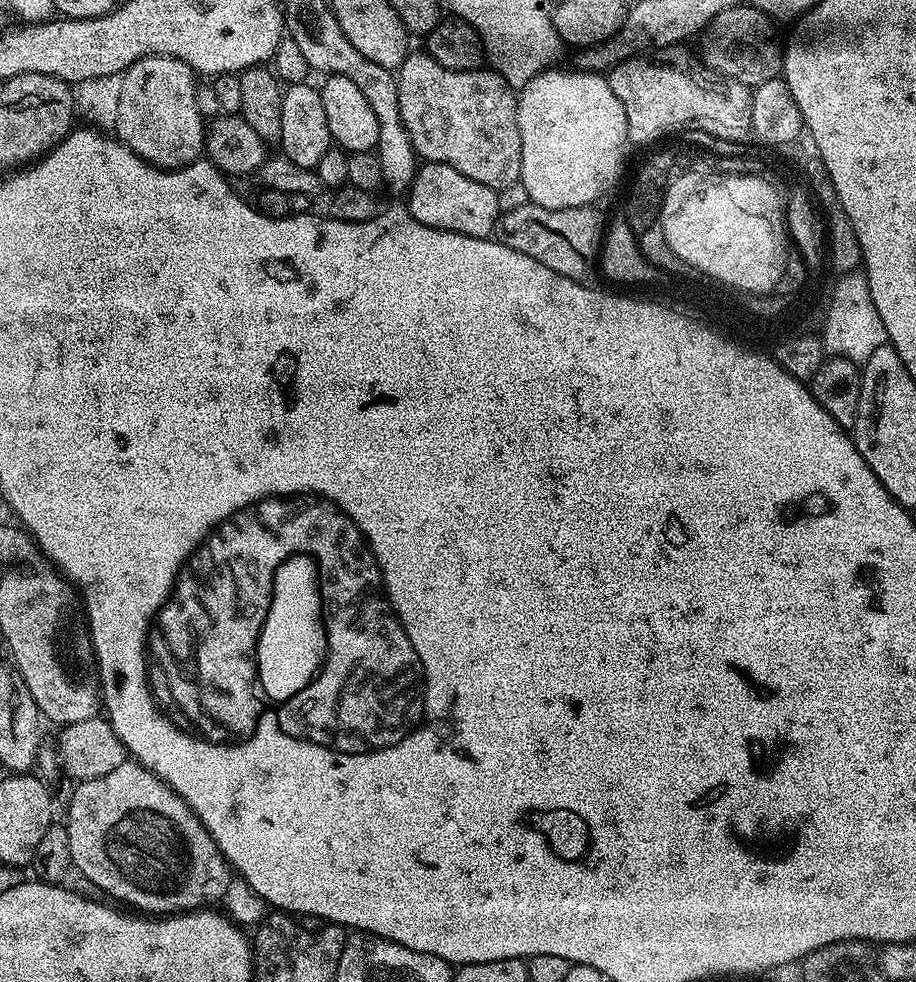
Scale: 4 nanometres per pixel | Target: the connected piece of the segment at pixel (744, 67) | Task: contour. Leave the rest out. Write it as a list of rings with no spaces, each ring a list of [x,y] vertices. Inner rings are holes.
[[[751,6],[727,8],[704,29],[700,40],[699,59],[706,67],[739,84],[755,86],[777,79],[782,68],[782,48],[772,33],[773,21]]]

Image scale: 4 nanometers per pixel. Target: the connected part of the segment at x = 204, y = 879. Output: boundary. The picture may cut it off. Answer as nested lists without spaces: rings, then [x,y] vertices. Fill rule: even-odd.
[[[129,758],[111,774],[81,780],[73,788],[76,789],[72,792],[66,819],[72,866],[94,887],[101,888],[105,897],[113,896],[108,898],[144,914],[204,910],[219,905],[225,899],[227,888],[234,879],[232,865],[204,823],[196,817],[196,811],[169,784],[157,778],[155,772],[146,770]]]

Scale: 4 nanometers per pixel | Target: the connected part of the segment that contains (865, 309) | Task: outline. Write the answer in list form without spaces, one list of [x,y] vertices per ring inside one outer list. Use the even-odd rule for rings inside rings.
[[[845,275],[833,287],[823,324],[822,343],[829,357],[853,360],[858,366],[863,365],[874,350],[888,344],[886,326],[882,326],[882,318],[878,318],[874,298],[870,298],[870,286],[863,275]]]

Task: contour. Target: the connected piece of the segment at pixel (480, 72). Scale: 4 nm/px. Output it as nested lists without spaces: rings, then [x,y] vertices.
[[[412,50],[398,69],[396,85],[402,122],[421,161],[449,164],[454,166],[454,170],[466,174],[466,178],[474,178],[474,182],[482,182],[482,186],[497,190],[520,183],[522,138],[518,134],[518,92],[508,85],[502,74],[493,72],[488,66],[466,70],[446,68],[428,55],[427,51]]]

